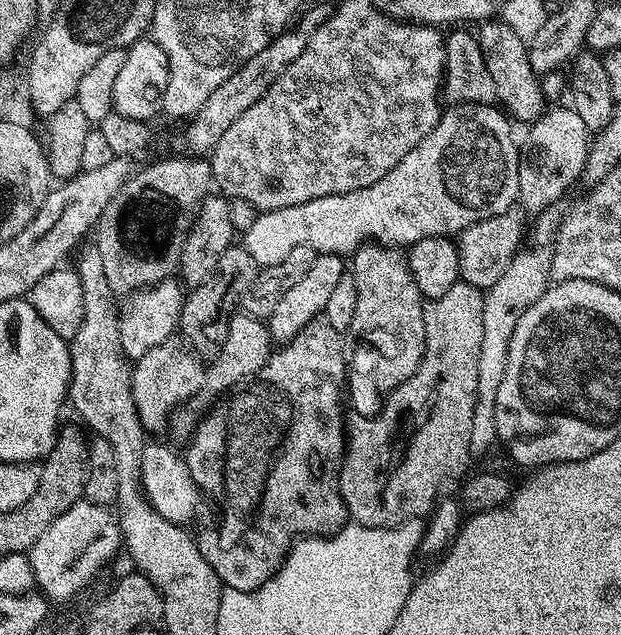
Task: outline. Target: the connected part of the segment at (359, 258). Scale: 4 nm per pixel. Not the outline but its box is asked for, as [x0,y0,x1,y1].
[346,244,426,418]

